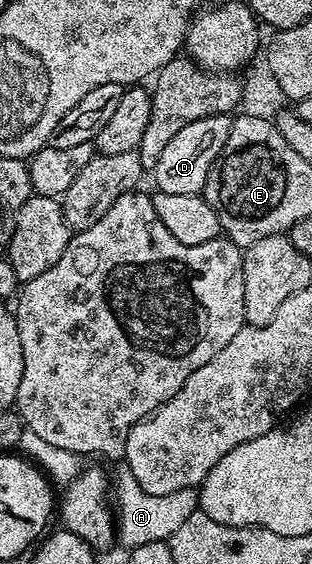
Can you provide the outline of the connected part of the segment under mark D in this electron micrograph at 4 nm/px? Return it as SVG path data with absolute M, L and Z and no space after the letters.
M220 113L214 117L204 117L195 123L189 123L163 147L163 155L159 155L159 163L151 171L156 188L167 195L198 195L204 190L209 172L221 158L225 150L227 135L231 135L234 118Z

